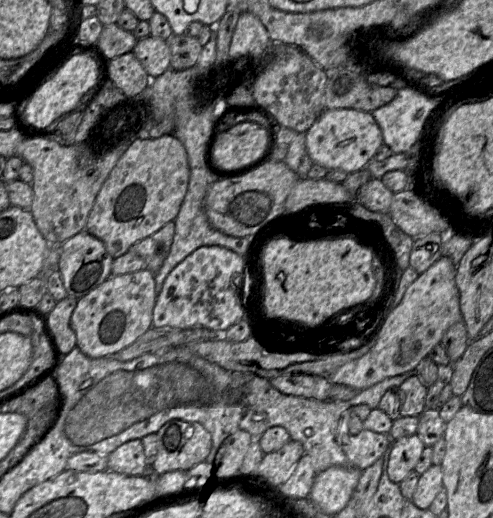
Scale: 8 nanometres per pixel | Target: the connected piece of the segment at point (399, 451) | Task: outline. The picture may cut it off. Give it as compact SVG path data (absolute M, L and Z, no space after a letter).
M416 434L392 442L387 473L393 483L399 484L414 470L424 448Z

